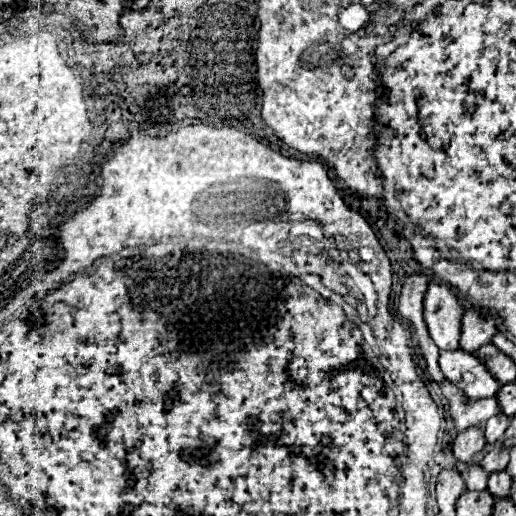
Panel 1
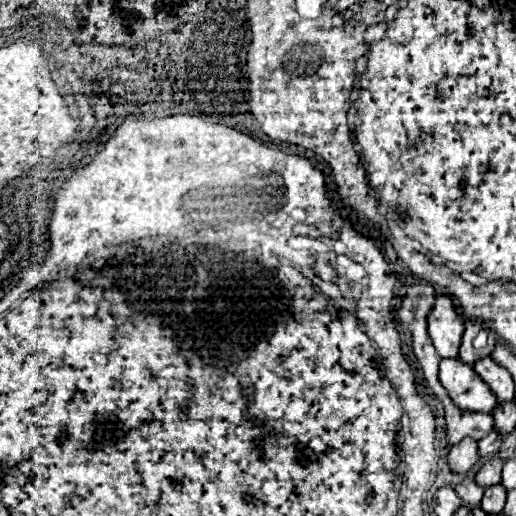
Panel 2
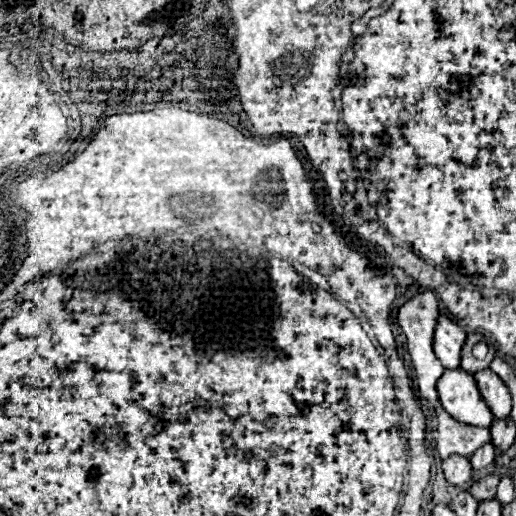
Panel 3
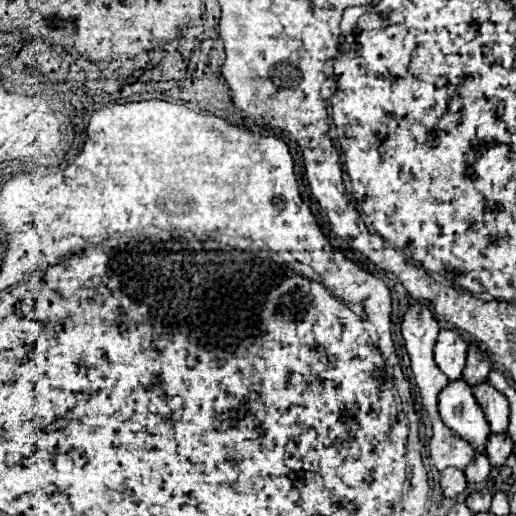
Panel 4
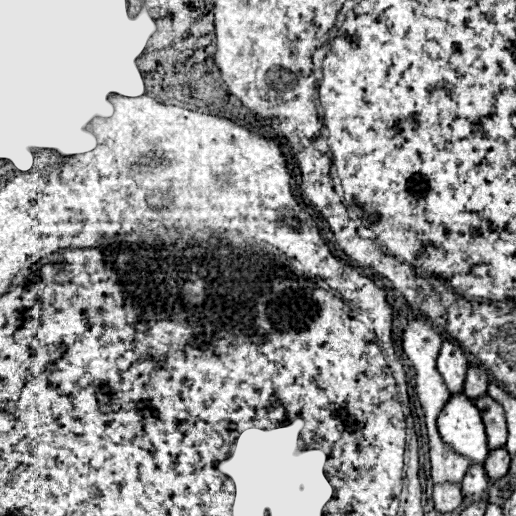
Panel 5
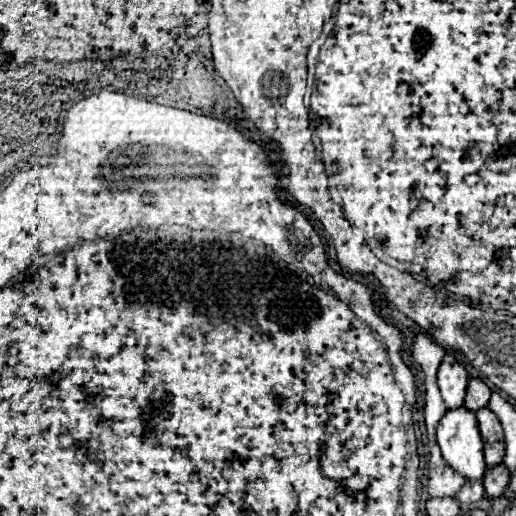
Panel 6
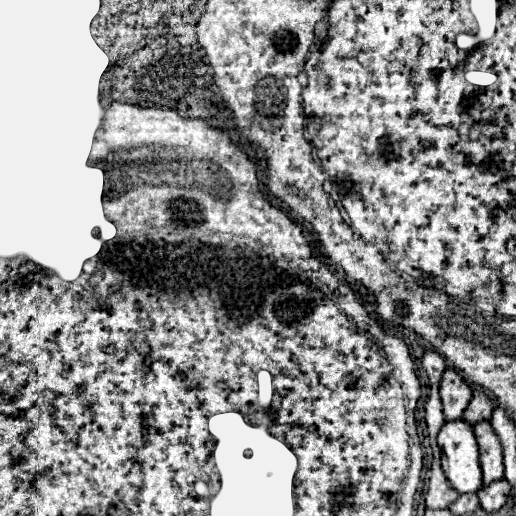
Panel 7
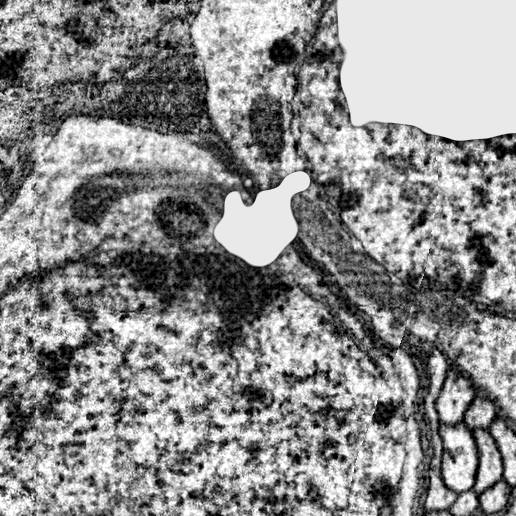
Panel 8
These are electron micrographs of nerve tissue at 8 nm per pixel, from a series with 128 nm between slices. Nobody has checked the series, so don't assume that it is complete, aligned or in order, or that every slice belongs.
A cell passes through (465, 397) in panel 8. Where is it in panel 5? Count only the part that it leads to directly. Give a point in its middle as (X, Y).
(453, 365)

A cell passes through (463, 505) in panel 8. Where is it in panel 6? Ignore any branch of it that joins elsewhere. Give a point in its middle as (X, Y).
(473, 492)

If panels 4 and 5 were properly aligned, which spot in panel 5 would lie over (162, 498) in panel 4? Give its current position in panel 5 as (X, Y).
(162, 498)

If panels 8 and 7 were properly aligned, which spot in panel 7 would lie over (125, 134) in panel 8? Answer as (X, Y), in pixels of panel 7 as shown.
(127, 124)

